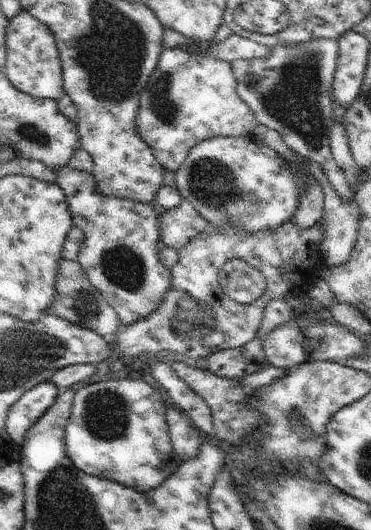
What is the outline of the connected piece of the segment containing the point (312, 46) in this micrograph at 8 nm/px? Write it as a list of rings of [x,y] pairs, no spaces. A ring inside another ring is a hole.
[[[313,38],[311,42],[303,42],[303,44],[295,44],[295,46],[275,44],[275,46],[269,47],[271,54],[267,54],[267,58],[235,59],[230,61],[230,64],[237,80],[237,94],[239,94],[239,98],[243,98],[247,102],[247,106],[251,106],[259,125],[279,132],[285,140],[286,146],[297,155],[321,164],[329,183],[339,194],[341,204],[351,204],[354,200],[354,192],[349,190],[345,176],[333,158],[330,148],[331,138],[329,138],[331,124],[335,122],[334,111],[331,107],[331,103],[334,102],[331,92],[338,44],[337,39],[327,38]]]

